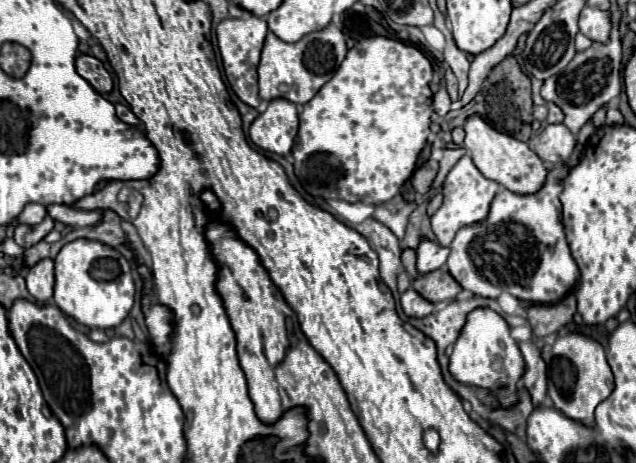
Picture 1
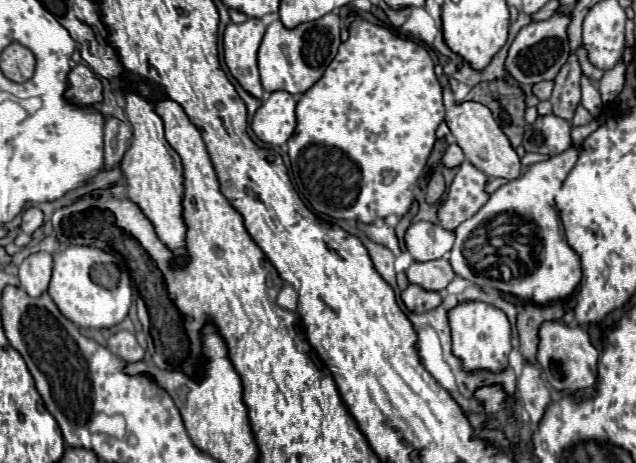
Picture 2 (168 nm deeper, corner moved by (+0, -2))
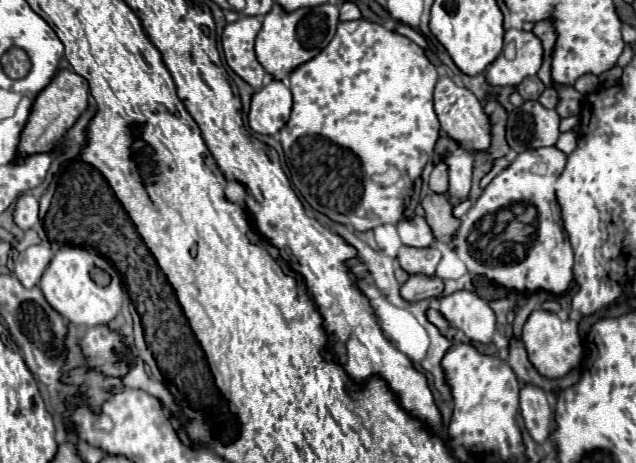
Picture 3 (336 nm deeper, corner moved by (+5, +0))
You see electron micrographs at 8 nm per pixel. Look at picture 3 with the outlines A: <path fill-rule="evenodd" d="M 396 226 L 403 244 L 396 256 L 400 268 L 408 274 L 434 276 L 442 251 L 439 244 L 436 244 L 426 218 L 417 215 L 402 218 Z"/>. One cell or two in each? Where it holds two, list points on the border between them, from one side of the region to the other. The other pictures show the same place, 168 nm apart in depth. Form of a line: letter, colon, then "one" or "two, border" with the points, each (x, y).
A: two, border (435, 244), (424, 247), (403, 245)

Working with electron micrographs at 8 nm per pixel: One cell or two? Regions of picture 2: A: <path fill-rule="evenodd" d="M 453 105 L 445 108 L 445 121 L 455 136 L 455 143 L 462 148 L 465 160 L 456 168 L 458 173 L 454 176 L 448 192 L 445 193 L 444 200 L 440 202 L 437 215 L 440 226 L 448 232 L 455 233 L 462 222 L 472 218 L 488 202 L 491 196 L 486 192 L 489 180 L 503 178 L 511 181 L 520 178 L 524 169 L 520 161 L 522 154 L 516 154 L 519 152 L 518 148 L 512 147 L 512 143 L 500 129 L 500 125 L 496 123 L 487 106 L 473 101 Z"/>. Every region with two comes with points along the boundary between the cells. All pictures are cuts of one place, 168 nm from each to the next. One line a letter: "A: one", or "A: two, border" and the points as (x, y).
A: two, border (465, 159), (475, 165), (490, 179)

